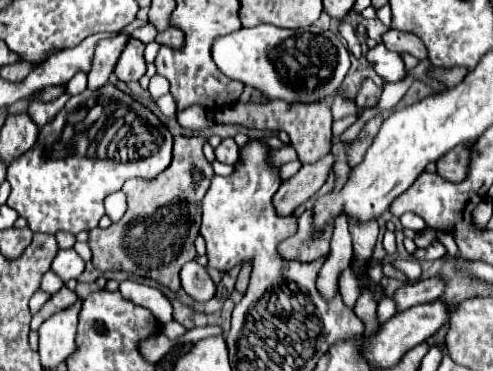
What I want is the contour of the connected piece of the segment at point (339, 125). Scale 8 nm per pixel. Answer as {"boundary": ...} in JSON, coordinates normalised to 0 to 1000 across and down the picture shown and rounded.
{"boundary":[[[724,310],[718,315],[700,315],[690,323],[682,323],[675,329],[673,340],[673,356],[675,356],[675,372],[673,372],[673,388],[680,388],[692,361],[714,334],[718,334],[724,326],[726,315]]]}

